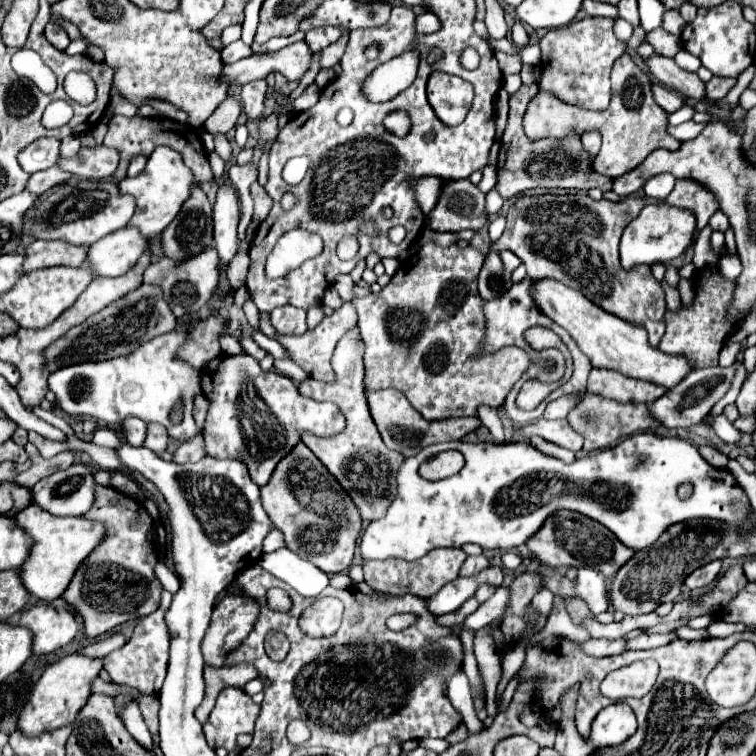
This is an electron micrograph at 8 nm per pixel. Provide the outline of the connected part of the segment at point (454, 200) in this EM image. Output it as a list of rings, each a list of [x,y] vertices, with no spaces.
[[[469,179],[447,181],[437,207],[427,215],[427,227],[433,231],[479,231],[487,225],[485,193]]]

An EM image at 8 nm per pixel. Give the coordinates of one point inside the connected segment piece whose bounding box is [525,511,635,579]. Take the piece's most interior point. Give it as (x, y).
(568, 539)

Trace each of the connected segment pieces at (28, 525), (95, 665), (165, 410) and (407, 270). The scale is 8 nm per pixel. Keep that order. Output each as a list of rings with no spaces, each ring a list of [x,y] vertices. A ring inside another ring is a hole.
[[[29,505],[19,511],[17,523],[35,541],[31,557],[21,567],[23,585],[29,593],[43,601],[53,601],[63,595],[63,591],[71,583],[71,577],[75,575],[75,569],[79,569],[89,553],[99,547],[99,541],[103,541],[107,533],[105,525],[99,521],[91,521],[85,517],[55,517],[45,509],[39,509],[39,505]]]
[[[83,653],[67,655],[61,661],[49,665],[47,671],[41,675],[41,679],[35,683],[35,687],[31,689],[31,697],[19,715],[19,729],[25,735],[35,737],[43,731],[53,731],[53,729],[73,723],[77,713],[89,701],[91,681],[99,677],[101,669],[103,669],[103,659],[93,659]]]
[[[177,325],[173,333],[153,337],[129,355],[63,367],[49,375],[49,389],[55,393],[59,407],[65,413],[75,417],[93,417],[113,429],[119,429],[127,417],[139,417],[145,423],[163,425],[177,441],[187,441],[195,435],[201,435],[191,415],[193,399],[197,393],[201,393],[199,371],[191,369],[187,361],[177,357],[179,345],[187,341],[187,329],[187,325]],[[179,399],[185,403],[185,413],[183,421],[179,425],[173,425],[169,421],[169,413],[179,403]]]
[[[425,241],[421,245],[421,249],[417,251],[417,255],[411,255],[407,261],[401,263],[401,267],[397,269],[397,273],[393,275],[393,279],[389,281],[389,285],[385,285],[375,297],[373,297],[373,303],[371,303],[371,295],[367,297],[361,297],[361,299],[353,299],[353,307],[357,309],[357,315],[359,315],[359,329],[361,329],[361,335],[363,335],[363,341],[365,341],[365,389],[367,391],[381,391],[381,389],[399,389],[407,399],[409,403],[429,421],[435,421],[435,419],[447,419],[447,417],[469,417],[469,415],[477,415],[477,407],[479,405],[491,405],[491,407],[501,407],[507,393],[511,391],[511,387],[519,381],[519,377],[523,375],[523,371],[529,367],[529,355],[519,349],[519,347],[507,347],[507,349],[499,349],[495,353],[481,353],[481,339],[483,339],[483,329],[487,325],[487,321],[483,321],[483,299],[479,297],[479,291],[475,287],[475,281],[477,281],[477,275],[481,271],[485,263],[485,253],[479,251],[477,247],[459,247],[457,243],[449,245],[449,247],[441,247],[437,245],[435,241]]]

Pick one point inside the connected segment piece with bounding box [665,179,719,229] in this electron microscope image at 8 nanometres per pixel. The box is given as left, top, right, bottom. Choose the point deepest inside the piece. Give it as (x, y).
(688, 194)

